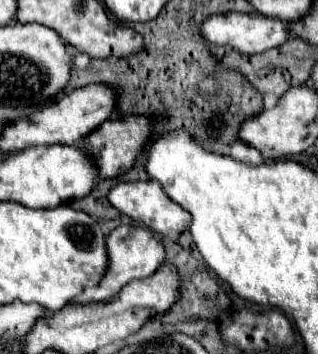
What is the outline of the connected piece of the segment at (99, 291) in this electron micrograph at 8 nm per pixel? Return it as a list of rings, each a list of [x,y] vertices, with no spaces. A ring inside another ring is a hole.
[[[118,225],[116,229],[112,229],[110,235],[106,237],[106,253],[108,253],[108,269],[106,269],[104,277],[100,279],[98,285],[84,289],[84,293],[80,293],[80,297],[76,297],[76,305],[106,301],[106,299],[114,297],[130,281],[150,277],[164,259],[164,247],[160,241],[156,241],[154,233],[144,227],[134,227],[134,225]]]

